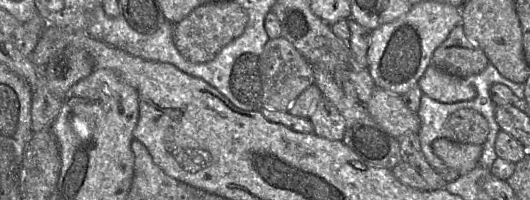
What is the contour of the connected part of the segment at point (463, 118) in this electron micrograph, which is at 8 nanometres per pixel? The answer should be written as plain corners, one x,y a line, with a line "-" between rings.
462,108
447,119
448,137
463,144
483,145
489,133
485,117
472,108

